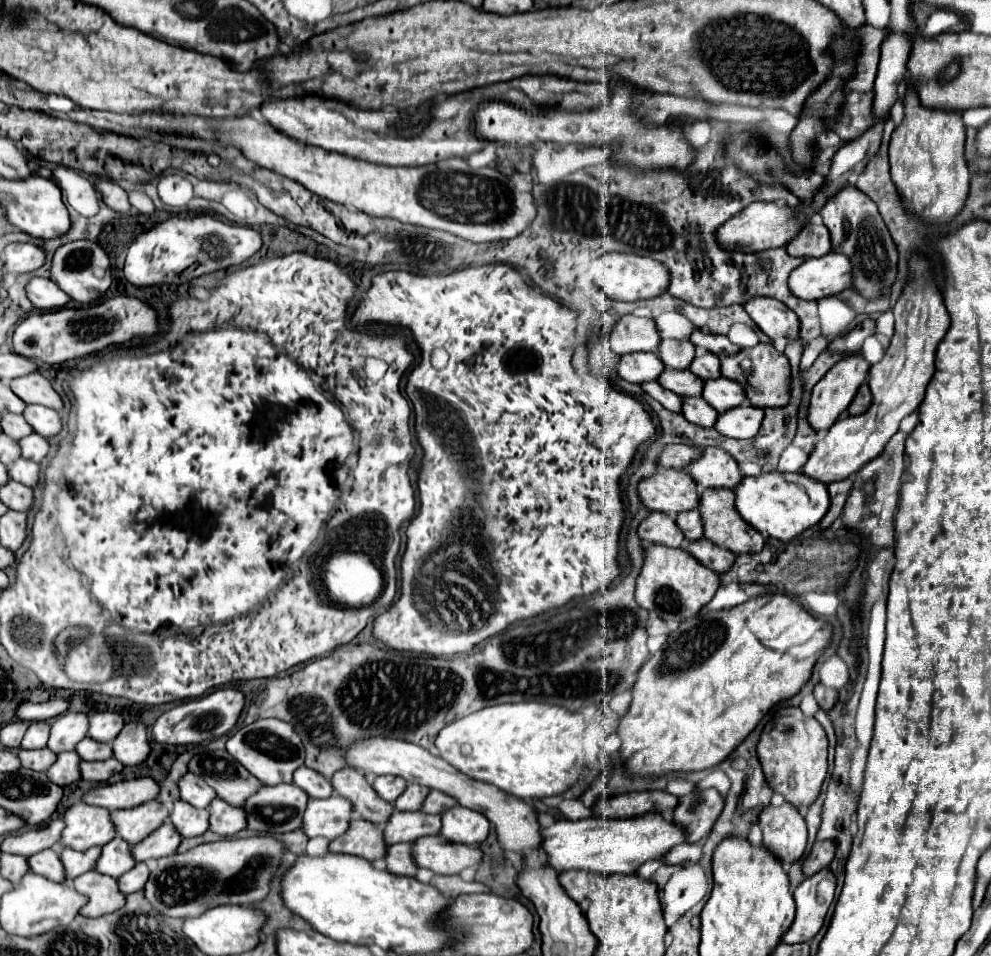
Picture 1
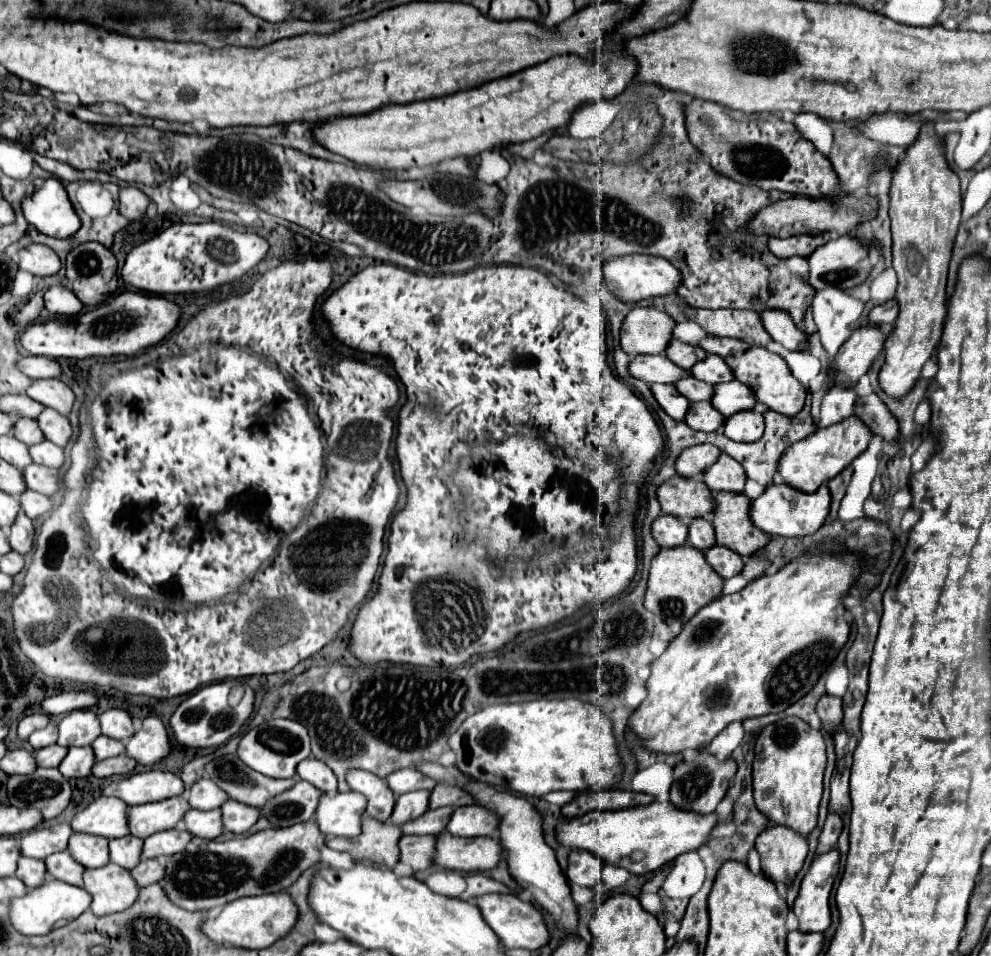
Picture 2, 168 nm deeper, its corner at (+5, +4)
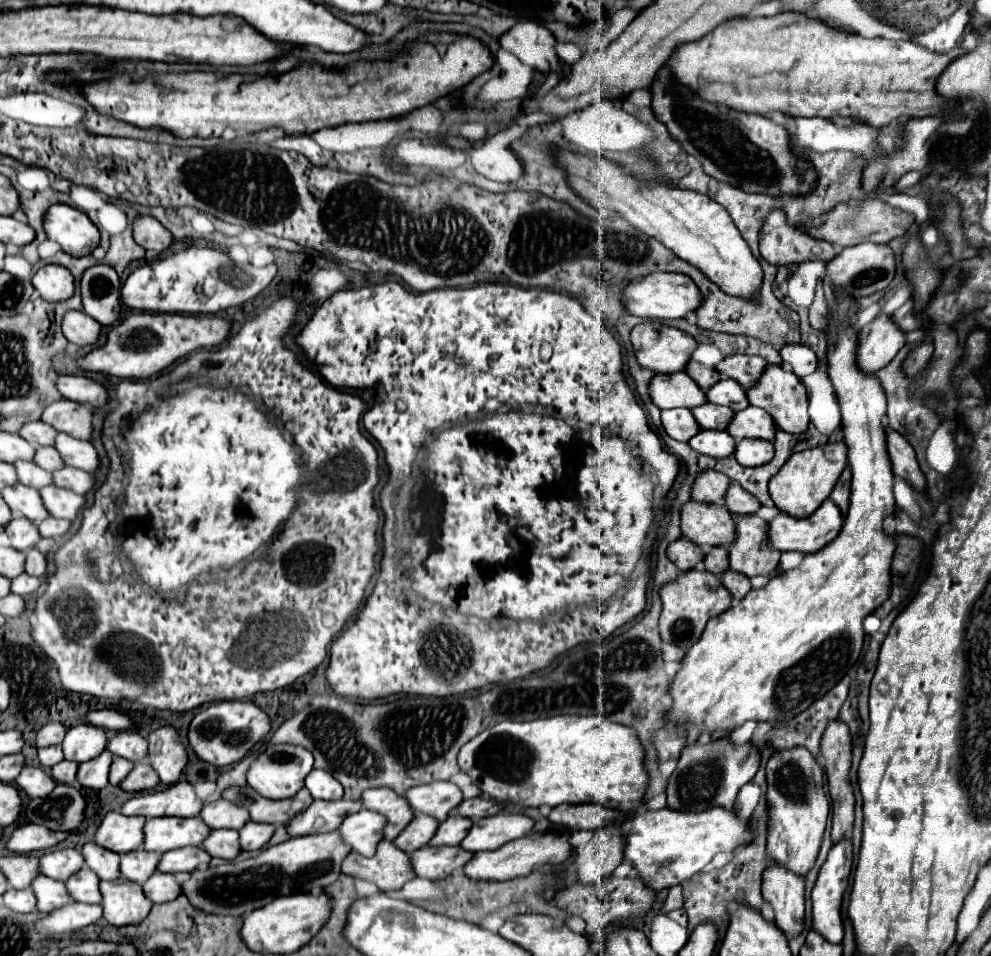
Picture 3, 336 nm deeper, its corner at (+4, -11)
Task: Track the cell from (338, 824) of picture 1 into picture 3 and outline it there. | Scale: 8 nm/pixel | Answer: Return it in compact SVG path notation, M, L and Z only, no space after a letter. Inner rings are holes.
M362 809L344 819L344 823L340 825L340 833L342 833L342 839L356 853L370 857L370 855L374 855L378 843L384 839L384 835L382 835L384 825L386 825L384 815L380 815L376 811Z

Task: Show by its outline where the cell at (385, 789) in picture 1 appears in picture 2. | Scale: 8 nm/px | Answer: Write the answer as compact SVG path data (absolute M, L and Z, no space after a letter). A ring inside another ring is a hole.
M401 768L401 770L395 770L393 774L389 774L385 778L387 786L391 788L391 792L395 796L399 794L405 794L405 792L413 792L413 790L433 790L435 788L435 782L427 776L423 776L421 772L413 770L413 768Z

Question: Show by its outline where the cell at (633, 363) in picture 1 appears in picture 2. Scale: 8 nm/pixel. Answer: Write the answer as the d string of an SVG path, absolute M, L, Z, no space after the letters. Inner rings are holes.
M665 354L659 356L635 356L629 362L629 374L645 380L647 384L675 384L677 380L689 376L687 370L671 364Z

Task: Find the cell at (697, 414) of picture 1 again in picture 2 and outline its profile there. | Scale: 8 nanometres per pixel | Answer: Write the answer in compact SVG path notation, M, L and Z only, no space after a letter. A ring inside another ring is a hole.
M697 402L697 404L691 404L689 406L689 412L685 416L685 422L695 428L695 430L701 430L701 432L715 432L723 426L723 416L711 406L711 404L705 404L705 402Z

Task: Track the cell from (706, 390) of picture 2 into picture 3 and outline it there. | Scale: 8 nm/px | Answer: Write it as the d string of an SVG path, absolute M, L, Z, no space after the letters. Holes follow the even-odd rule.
M704 403L692 409L692 413L702 429L718 429L718 431L724 431L726 423L730 423L730 419L734 417L734 411L730 407L722 407L714 403Z

